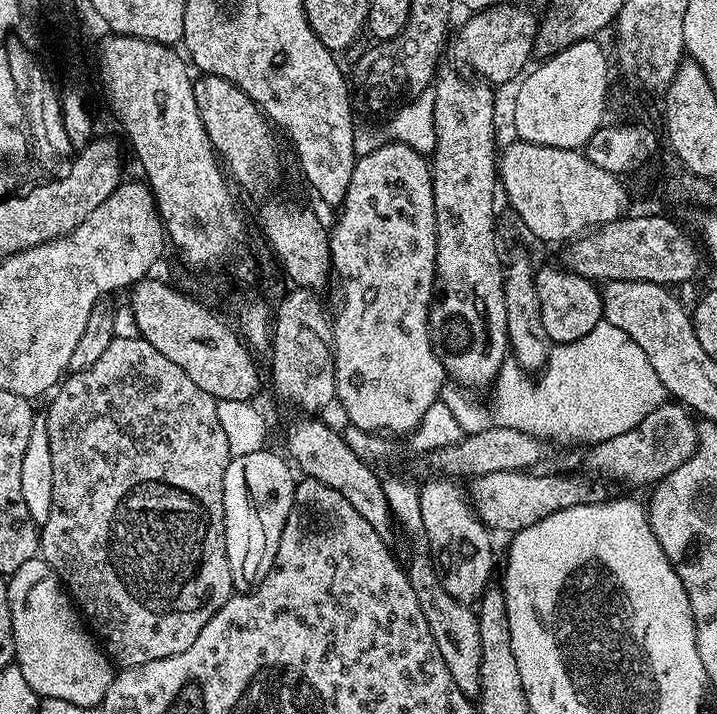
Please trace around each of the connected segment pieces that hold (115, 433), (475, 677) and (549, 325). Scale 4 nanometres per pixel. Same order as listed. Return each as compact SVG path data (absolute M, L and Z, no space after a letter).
M116 337L98 357L98 362L81 372L65 375L55 389L48 413L42 416L46 438L50 440L50 466L54 466L54 494L50 518L39 525L39 559L56 571L66 585L77 609L82 613L87 627L117 665L133 668L146 662L158 662L174 654L182 654L202 634L202 626L234 595L230 562L226 554L224 537L224 479L228 462L233 454L226 433L218 420L217 400L202 386L196 385L170 358L158 354L150 342L134 337Z
M412 554L409 559L409 564L406 564L408 581L417 595L422 614L429 623L430 634L434 635L434 642L458 688L470 698L477 697L481 678L481 635L478 634L476 612L469 605L462 604L447 594L431 555Z
M563 266L537 267L535 273L542 326L553 345L578 342L578 338L586 338L586 334L604 320L604 298L593 281Z

